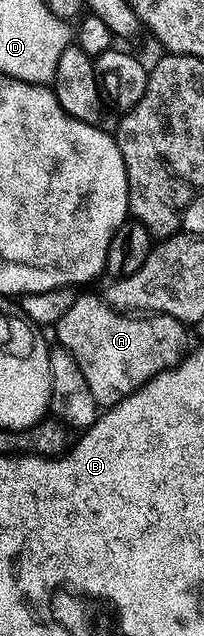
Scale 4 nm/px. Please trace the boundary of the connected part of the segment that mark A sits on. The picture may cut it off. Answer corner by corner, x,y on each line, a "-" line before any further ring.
79,294
73,301
72,307
56,325
58,331
57,346
67,350
75,358
84,375
88,389
99,408
115,407
124,397
136,393
152,377
156,377
169,367
176,367
182,362
187,354
186,331
187,324
173,319
167,315
155,315
153,313
123,313
114,310
101,294
82,295

